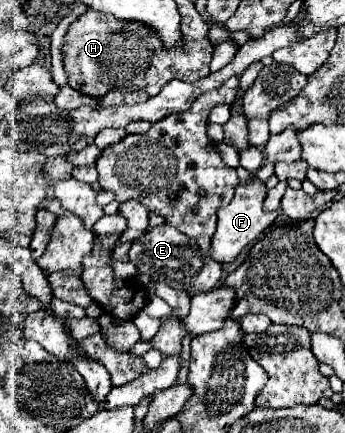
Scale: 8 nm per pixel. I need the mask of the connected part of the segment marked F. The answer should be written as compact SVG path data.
M251 177L249 181L235 187L235 197L231 199L229 205L217 209L217 231L211 241L215 261L219 263L233 261L245 245L253 243L277 219L277 211L269 211L269 213L263 211L265 195L267 195L265 183L259 181L257 177Z

